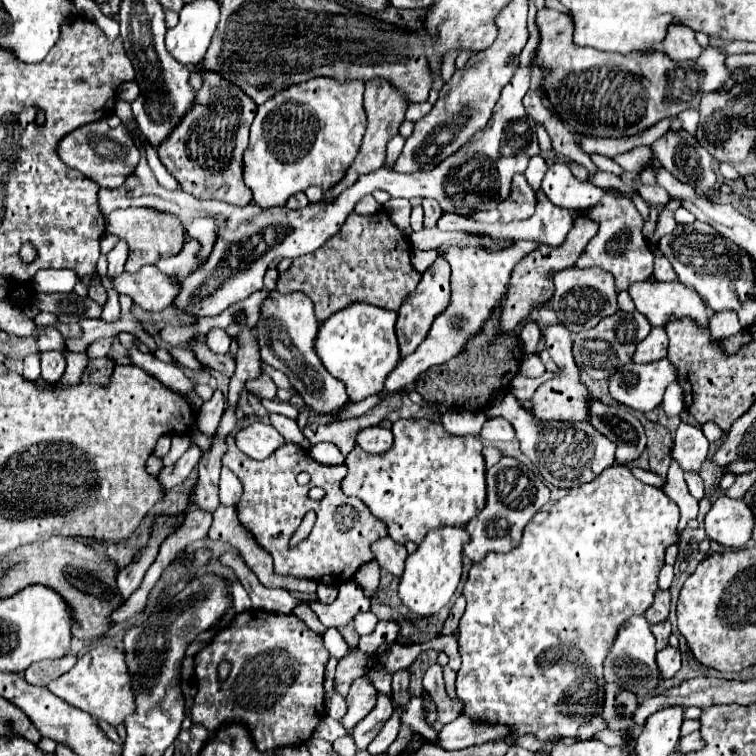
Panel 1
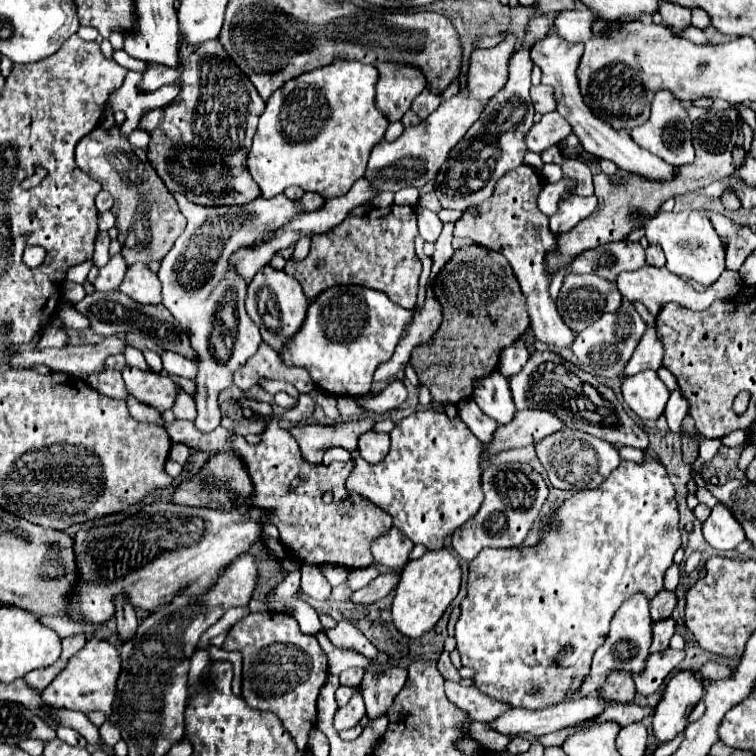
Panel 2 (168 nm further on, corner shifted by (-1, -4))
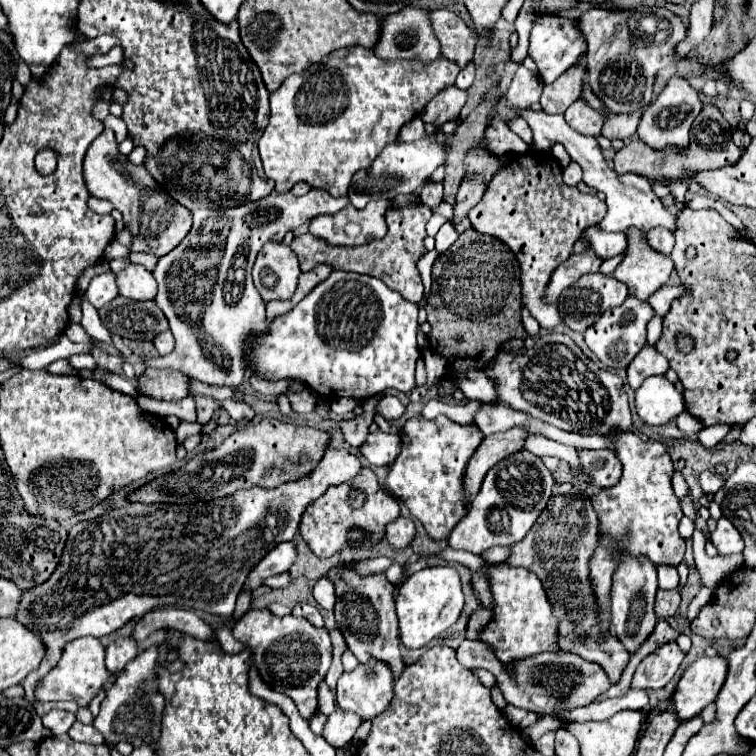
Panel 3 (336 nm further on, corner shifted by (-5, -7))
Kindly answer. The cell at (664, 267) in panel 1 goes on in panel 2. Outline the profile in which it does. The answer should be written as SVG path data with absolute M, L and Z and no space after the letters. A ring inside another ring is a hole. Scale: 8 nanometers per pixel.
M649 244L645 248L645 258L647 258L647 264L651 266L665 266L665 254L657 244Z

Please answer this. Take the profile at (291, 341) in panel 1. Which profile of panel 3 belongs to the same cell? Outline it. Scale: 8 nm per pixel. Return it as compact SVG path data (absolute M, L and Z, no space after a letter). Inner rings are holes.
M267 243L253 267L255 287L265 303L289 301L297 289L299 275L299 261L283 243Z

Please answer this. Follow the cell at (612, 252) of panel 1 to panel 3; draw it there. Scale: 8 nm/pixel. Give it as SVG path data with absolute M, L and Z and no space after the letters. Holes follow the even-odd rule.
M587 251L583 255L571 255L551 275L551 281L549 281L547 291L545 291L545 301L557 303L557 297L565 287L573 285L585 273L599 273L601 263L603 263L603 259L595 257L595 253L591 253L591 251Z

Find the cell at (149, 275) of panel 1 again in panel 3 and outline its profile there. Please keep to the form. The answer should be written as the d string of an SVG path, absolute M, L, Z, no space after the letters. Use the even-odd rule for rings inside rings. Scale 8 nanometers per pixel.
M129 263L123 271L117 273L117 285L123 297L135 299L135 301L155 299L155 293L157 293L157 281L153 273L137 263Z

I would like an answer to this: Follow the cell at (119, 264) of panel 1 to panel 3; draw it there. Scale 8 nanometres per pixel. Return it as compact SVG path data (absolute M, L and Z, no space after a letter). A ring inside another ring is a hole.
M103 273L103 275L97 275L91 279L89 283L89 289L85 291L85 297L95 305L103 305L103 303L109 303L115 295L119 295L119 289L115 285L115 273Z

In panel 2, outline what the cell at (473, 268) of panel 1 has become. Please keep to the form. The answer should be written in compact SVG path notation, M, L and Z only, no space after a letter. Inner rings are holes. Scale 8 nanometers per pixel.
M391 382L391 386L387 386L383 392L379 392L377 396L373 398L359 398L359 404L371 412L377 412L377 414L385 414L385 412L391 412L395 408L399 408L407 398L407 390L401 382Z

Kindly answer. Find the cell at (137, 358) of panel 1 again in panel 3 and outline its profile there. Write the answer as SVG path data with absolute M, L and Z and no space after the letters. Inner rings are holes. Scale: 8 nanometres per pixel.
M109 373L106 377L107 385L109 385L110 388L127 394L133 398L137 396L138 391L128 377L114 373Z

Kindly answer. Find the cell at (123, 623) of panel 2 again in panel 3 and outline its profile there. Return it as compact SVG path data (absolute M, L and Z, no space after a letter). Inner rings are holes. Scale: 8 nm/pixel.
M133 637L115 639L115 641L107 647L107 659L105 659L107 669L109 669L113 675L117 675L117 673L139 653L137 647L139 647L139 645L137 645L137 641L135 641Z

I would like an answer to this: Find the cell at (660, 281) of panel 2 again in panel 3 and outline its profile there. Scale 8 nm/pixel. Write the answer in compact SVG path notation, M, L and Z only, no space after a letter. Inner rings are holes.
M629 229L625 233L629 237L627 257L615 269L615 279L627 285L631 297L647 301L669 281L675 267L671 257L665 257L647 245L641 231Z

